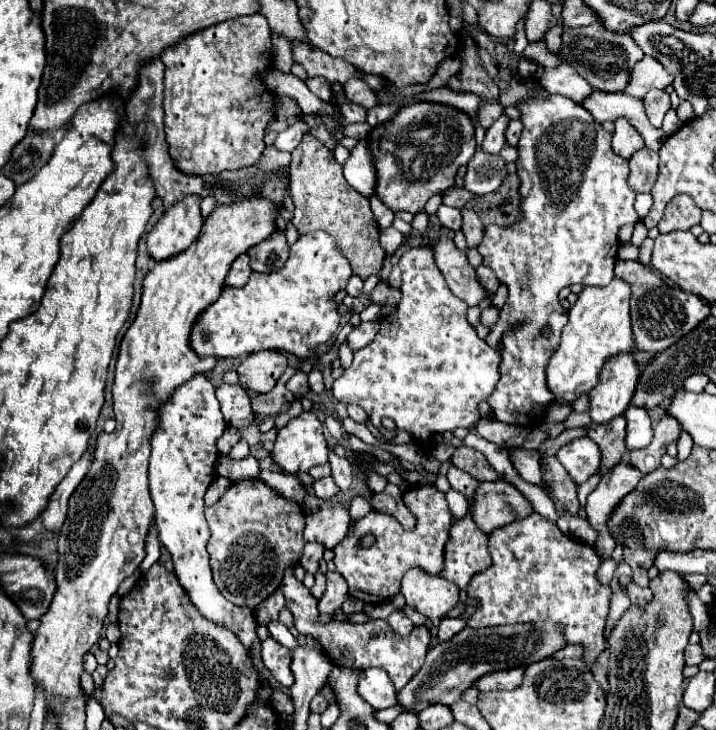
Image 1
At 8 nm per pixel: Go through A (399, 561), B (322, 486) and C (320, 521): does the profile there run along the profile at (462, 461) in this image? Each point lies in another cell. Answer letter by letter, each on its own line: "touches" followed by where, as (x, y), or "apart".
A: apart
B: apart
C: apart

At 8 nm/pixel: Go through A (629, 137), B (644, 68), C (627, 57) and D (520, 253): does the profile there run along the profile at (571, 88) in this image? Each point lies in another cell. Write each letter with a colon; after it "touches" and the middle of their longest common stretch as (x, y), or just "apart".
A: apart
B: apart
C: touches (580, 73)
D: touches (565, 96)

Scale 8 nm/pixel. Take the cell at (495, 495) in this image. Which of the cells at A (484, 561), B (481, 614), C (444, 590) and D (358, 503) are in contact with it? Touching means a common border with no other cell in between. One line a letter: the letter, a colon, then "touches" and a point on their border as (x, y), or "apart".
A: touches (475, 523)
B: touches (510, 522)
C: apart
D: apart

